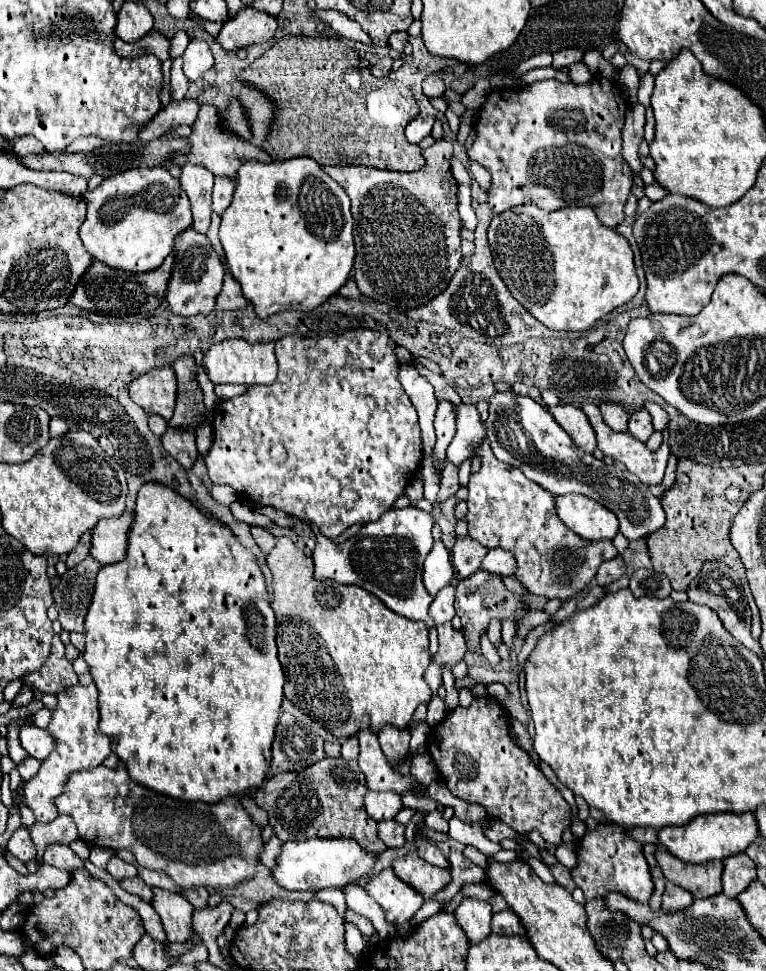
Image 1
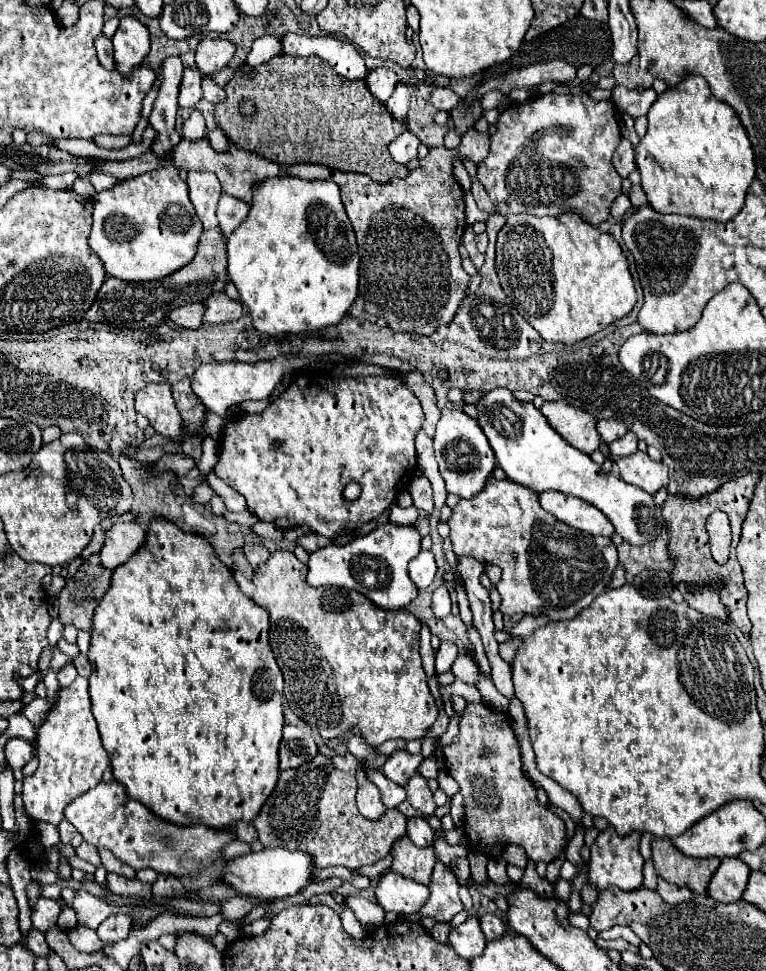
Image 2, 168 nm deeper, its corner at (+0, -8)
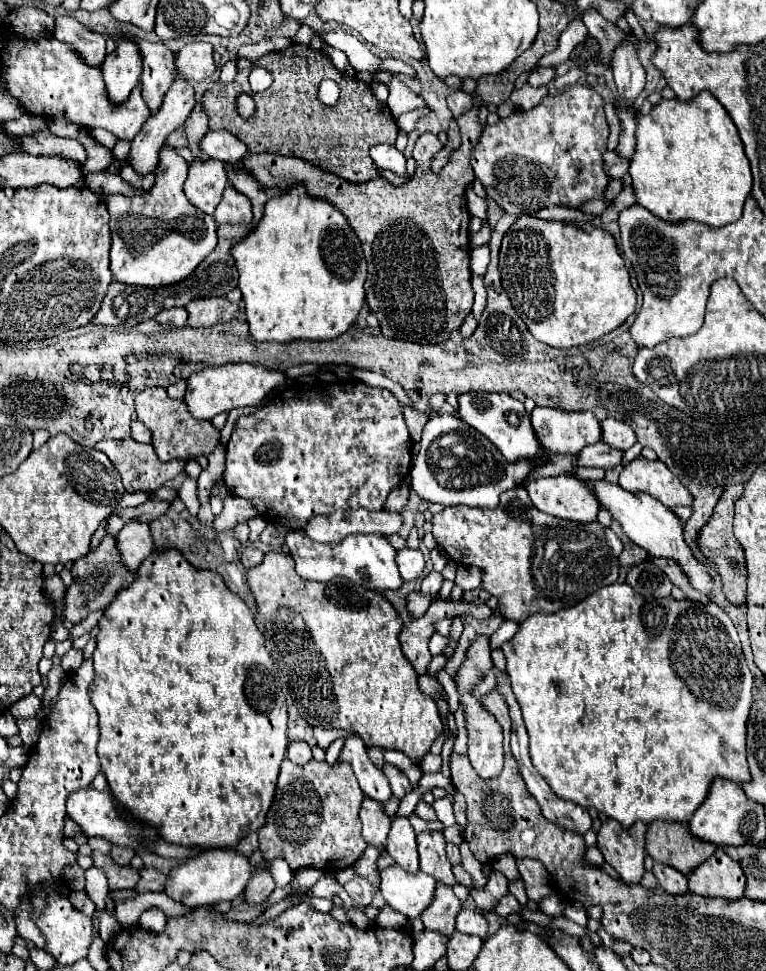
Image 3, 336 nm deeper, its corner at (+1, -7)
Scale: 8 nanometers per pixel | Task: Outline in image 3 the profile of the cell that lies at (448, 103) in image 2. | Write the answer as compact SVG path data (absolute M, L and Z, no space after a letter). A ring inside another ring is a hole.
M453 91L453 93L447 97L447 105L449 105L451 113L457 117L459 113L465 113L467 109L471 109L473 101L471 101L471 97L469 97L465 91Z

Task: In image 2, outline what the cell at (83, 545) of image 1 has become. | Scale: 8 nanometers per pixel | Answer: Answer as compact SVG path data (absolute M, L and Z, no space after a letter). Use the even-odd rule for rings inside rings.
M98 524L96 528L94 528L94 536L92 536L92 542L86 546L86 550L82 552L82 556L84 558L88 558L90 554L96 554L102 546L104 546L104 532L106 532L106 528L102 526L102 524Z

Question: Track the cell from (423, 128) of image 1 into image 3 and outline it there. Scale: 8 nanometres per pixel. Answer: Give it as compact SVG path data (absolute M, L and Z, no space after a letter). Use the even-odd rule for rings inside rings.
M389 143L375 145L375 147L371 147L371 155L373 155L379 169L389 169L389 171L393 171L397 175L405 173L407 159L395 145L389 145Z

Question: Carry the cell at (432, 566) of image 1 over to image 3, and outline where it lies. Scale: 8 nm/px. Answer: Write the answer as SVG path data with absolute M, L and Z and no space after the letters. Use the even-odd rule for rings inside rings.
M403 549L397 555L397 565L399 565L399 573L405 581L413 581L423 577L423 569L425 569L425 557L421 553L421 549Z

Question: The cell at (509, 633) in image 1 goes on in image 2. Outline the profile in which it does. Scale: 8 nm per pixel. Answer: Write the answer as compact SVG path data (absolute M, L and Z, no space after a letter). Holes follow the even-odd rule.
M490 478L486 488L476 498L460 500L456 504L452 516L448 518L448 526L456 556L476 558L480 562L496 564L502 568L502 578L496 588L502 596L500 612L504 616L542 614L550 620L574 618L580 610L590 606L590 602L598 594L608 588L612 574L618 566L618 552L608 536L584 536L580 530L566 526L540 506L536 492L520 488L520 484L512 484L512 480Z

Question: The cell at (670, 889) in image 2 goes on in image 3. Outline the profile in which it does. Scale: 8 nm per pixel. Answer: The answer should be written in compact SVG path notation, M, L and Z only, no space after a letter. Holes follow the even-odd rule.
M655 863L653 867L653 875L657 877L657 883L659 887L669 893L669 895L685 895L689 889L687 889L687 877L679 871L675 871L673 867L669 865L659 865Z

